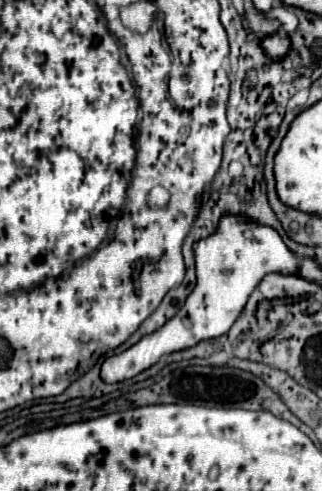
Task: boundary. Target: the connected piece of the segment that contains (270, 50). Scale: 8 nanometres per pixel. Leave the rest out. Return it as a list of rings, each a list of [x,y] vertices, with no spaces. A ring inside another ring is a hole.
[[[274,33],[274,35],[266,35],[260,41],[260,47],[268,59],[278,61],[278,59],[286,59],[286,55],[292,49],[292,41],[290,37],[280,37],[278,33]]]

